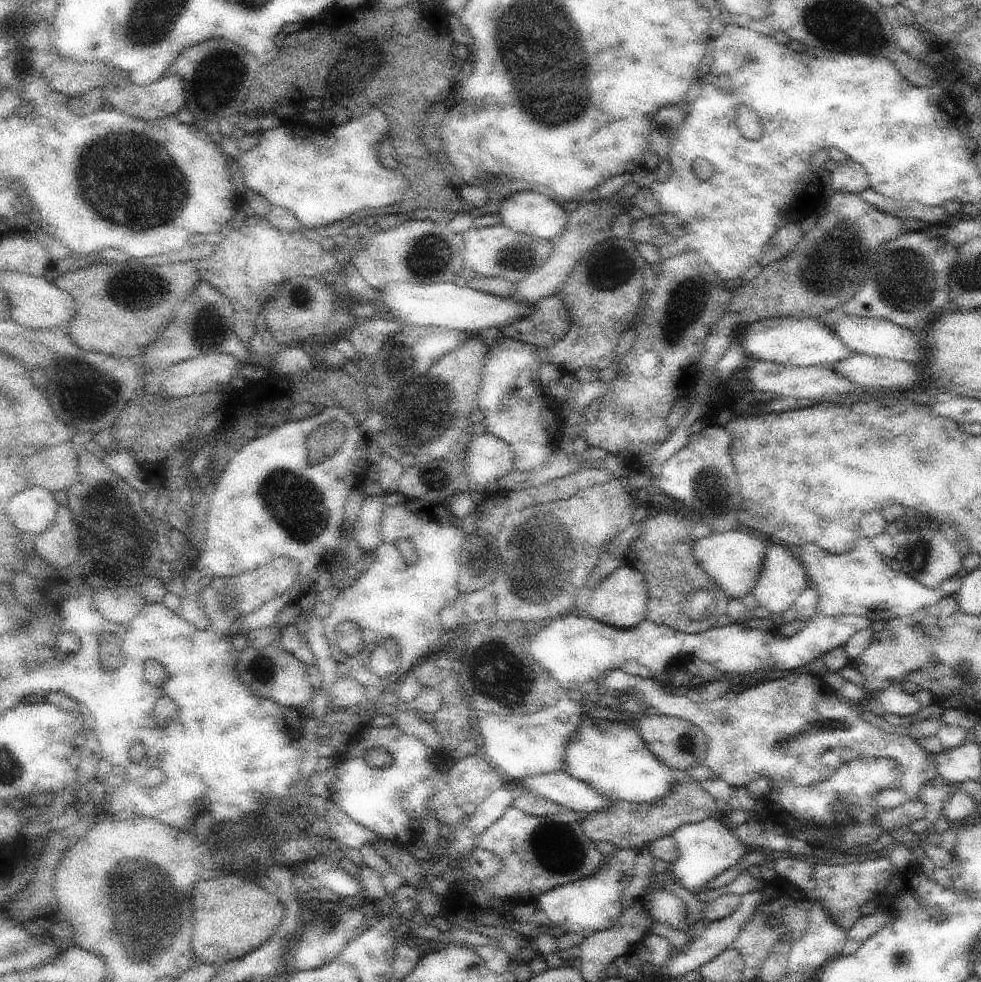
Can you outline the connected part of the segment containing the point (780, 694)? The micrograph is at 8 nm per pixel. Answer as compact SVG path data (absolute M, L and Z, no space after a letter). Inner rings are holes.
M790 672L783 678L768 680L742 690L735 700L722 697L710 702L695 703L690 701L685 693L667 693L656 679L642 677L638 677L638 682L634 682L633 694L642 697L652 711L686 719L699 726L709 738L704 765L735 789L746 788L750 782L759 778L768 778L774 784L784 781L799 787L809 787L829 779L843 764L862 757L886 757L901 764L903 783L900 784L900 789L911 799L921 793L922 786L929 783L930 779L940 776L931 754L920 747L912 737L898 730L888 733L864 720L858 704L853 705L841 698L835 689L824 682L821 674Z

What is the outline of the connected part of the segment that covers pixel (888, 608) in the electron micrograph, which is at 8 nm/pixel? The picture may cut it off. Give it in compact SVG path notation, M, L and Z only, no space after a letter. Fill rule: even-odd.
M860 536L856 546L844 554L832 554L816 543L801 545L800 560L817 588L819 612L825 615L860 615L872 626L880 627L890 619L912 617L922 608L930 608L945 596L938 587L931 589L915 580L902 569L892 569L873 547L872 541Z

